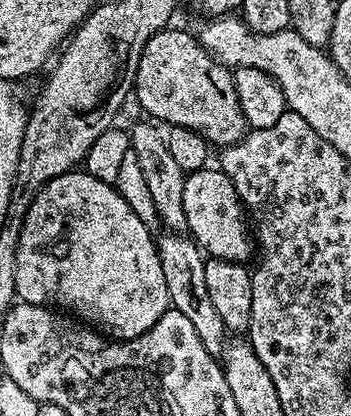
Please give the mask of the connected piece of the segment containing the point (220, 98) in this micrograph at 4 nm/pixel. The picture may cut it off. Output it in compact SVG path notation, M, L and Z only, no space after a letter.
M174 28L161 29L142 48L133 96L138 96L139 107L147 113L143 114L155 122L188 127L214 147L234 145L246 136L248 126L240 111L233 72L199 44L193 32Z

